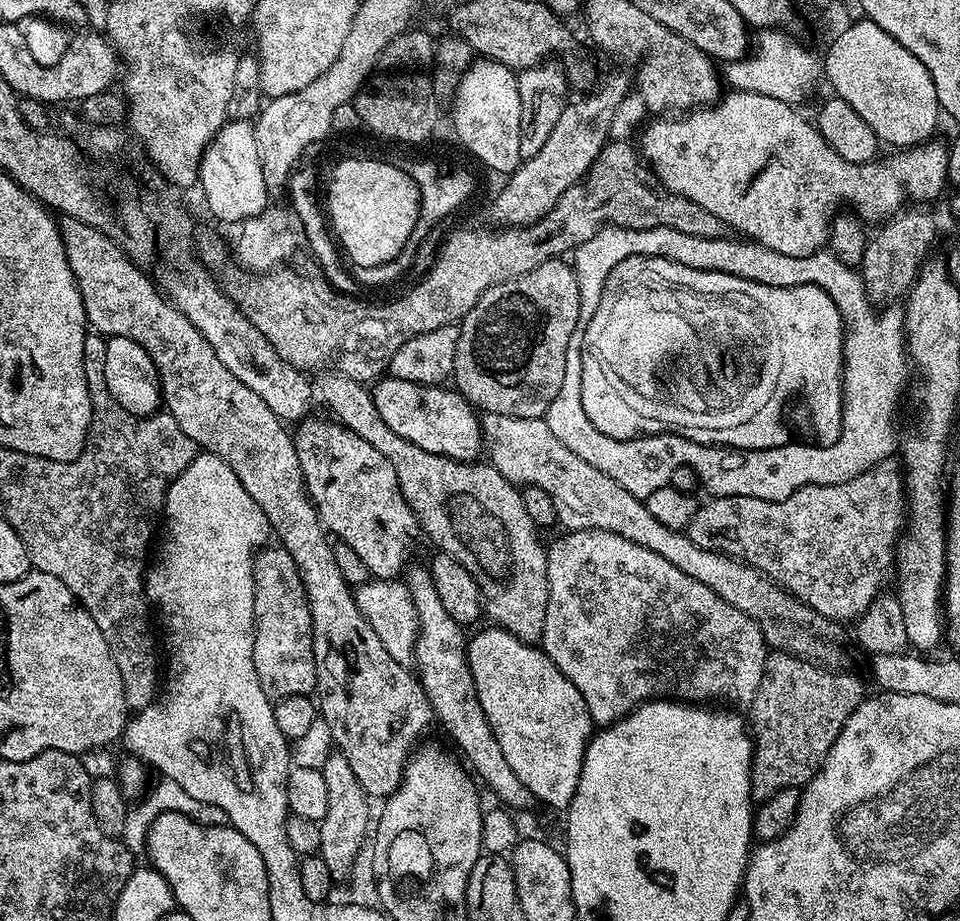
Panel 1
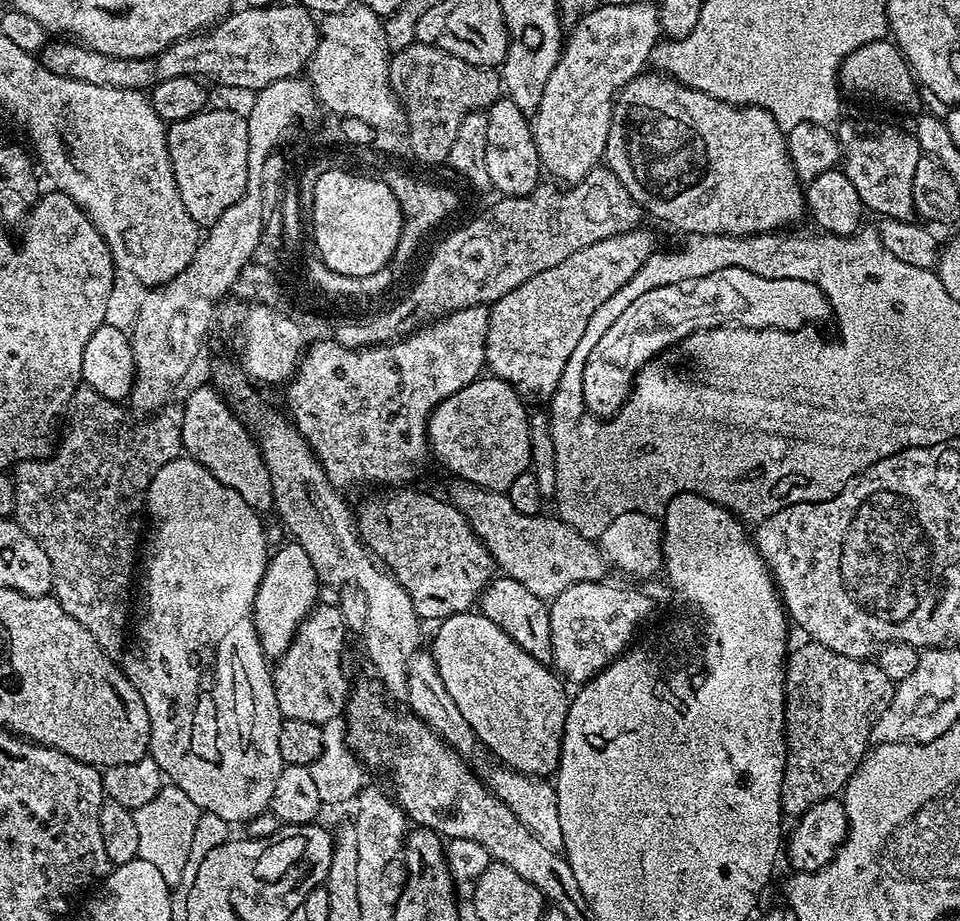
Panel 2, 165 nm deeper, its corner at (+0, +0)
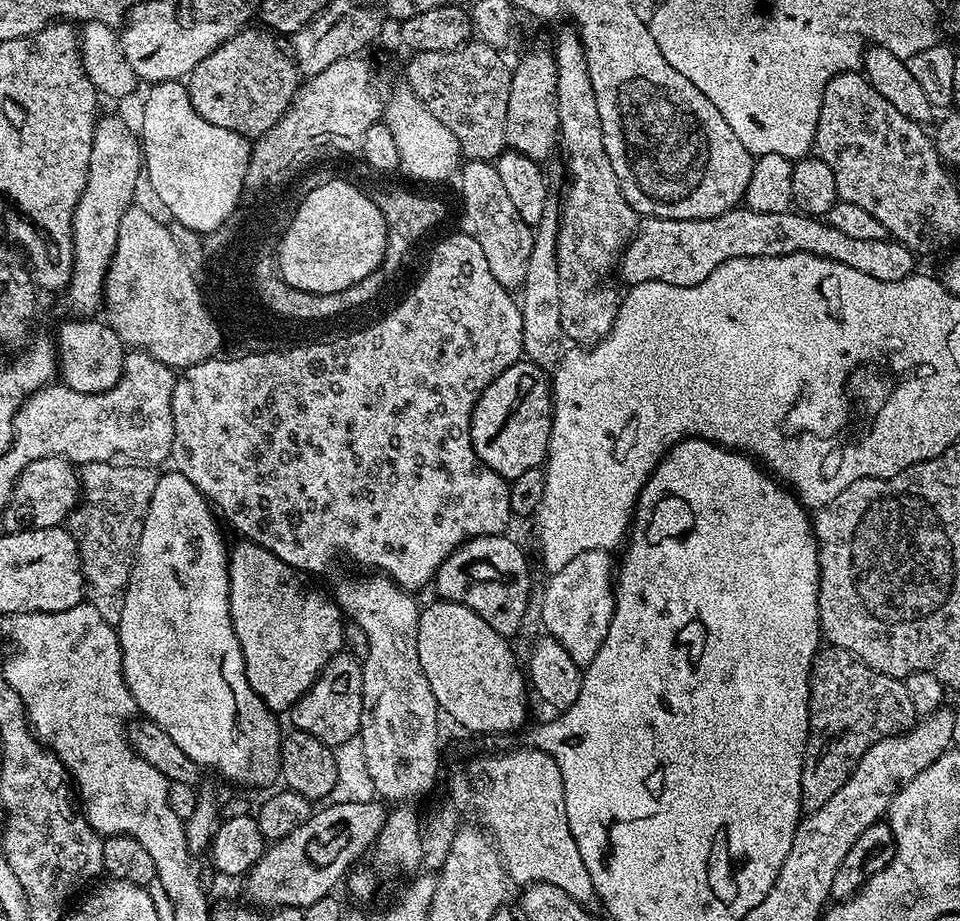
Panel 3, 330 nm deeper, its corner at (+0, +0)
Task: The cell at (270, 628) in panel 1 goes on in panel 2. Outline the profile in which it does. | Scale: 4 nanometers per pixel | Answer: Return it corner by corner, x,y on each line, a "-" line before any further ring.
317,603
298,626
290,646
275,661
272,685
278,698
278,710
285,720
298,718
302,722
324,725
330,718
345,715
350,695
350,683
344,673
344,639
350,633
335,603

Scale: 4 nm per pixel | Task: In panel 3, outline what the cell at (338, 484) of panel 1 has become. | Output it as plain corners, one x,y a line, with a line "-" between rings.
508,534
473,536
464,541
445,558
434,581
439,599
465,604
506,638
515,637
519,632
527,599
534,587
528,560
510,537

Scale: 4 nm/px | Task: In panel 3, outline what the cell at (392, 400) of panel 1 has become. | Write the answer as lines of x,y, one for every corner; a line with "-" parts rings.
522,358
514,366
502,370
478,398
472,411
472,445
476,457
503,480
512,481
525,470
539,468
547,461
550,430
552,429
552,386
547,371

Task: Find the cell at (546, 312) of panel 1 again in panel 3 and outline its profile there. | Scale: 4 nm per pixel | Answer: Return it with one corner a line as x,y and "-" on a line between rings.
737,206
726,214
718,214
718,218
667,220
654,216
641,219
637,223
636,232
632,239
624,247
624,251
620,253
618,276
620,272
621,278
628,286
642,282
666,282
673,286
690,287
696,286
704,278
708,278
714,270
718,270
718,266
729,262
752,262
757,258
792,258
797,254
800,256
824,256
827,260
842,262
842,266
862,270
862,274
870,274
870,278
878,278
882,282
896,282
917,271
917,253
897,240
853,238
842,234
842,230
834,230
834,226
823,219
805,216
803,212
795,210
778,214
762,214
758,210
750,210
747,206

